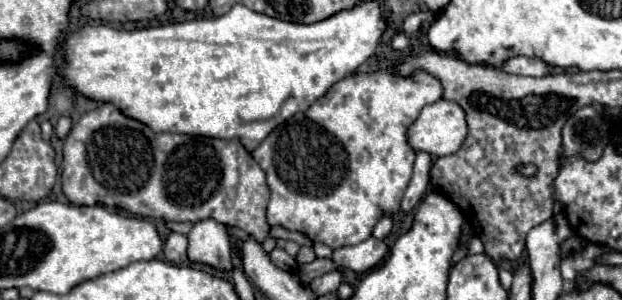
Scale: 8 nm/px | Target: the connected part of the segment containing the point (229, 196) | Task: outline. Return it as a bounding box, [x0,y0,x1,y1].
[61,102,271,244]

